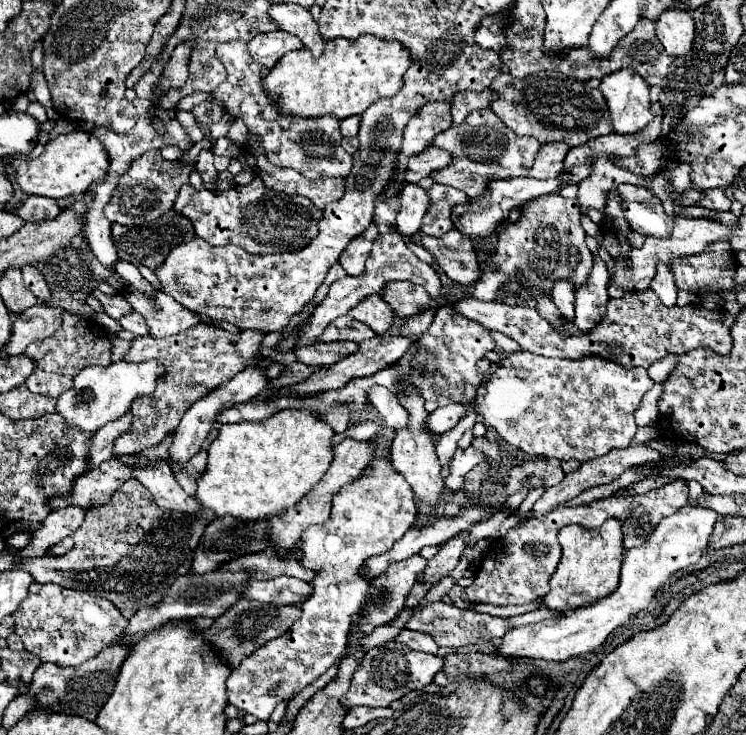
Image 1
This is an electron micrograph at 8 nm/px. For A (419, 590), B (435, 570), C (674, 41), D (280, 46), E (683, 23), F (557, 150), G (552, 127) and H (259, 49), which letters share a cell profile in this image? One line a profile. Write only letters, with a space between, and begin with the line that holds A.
A
B
C E
D H
F
G

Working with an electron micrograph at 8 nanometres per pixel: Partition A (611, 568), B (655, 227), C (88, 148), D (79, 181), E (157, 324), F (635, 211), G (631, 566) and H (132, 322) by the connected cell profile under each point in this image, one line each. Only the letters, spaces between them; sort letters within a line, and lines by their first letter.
A
B F
C D
E
G
H

